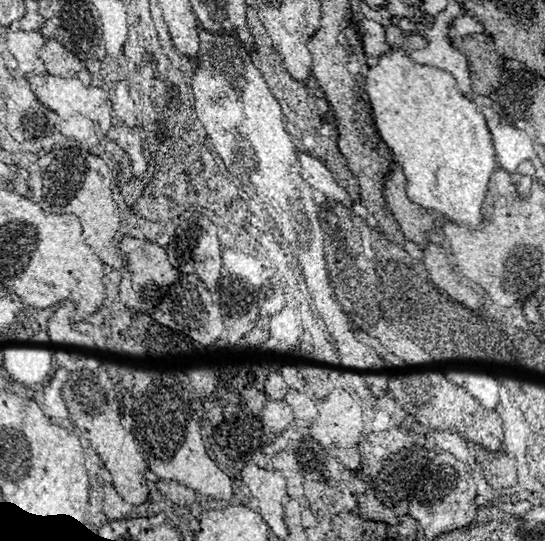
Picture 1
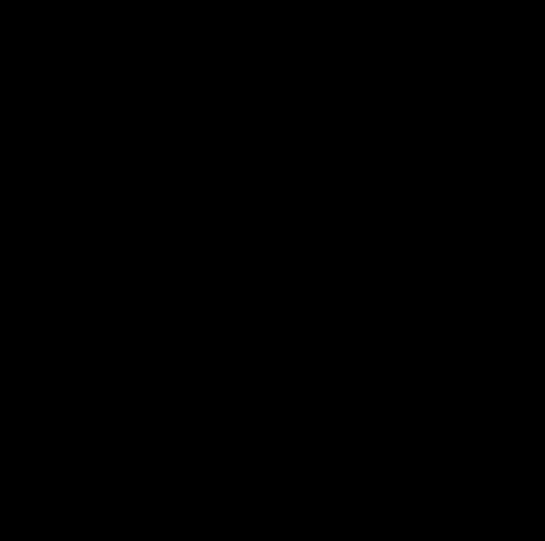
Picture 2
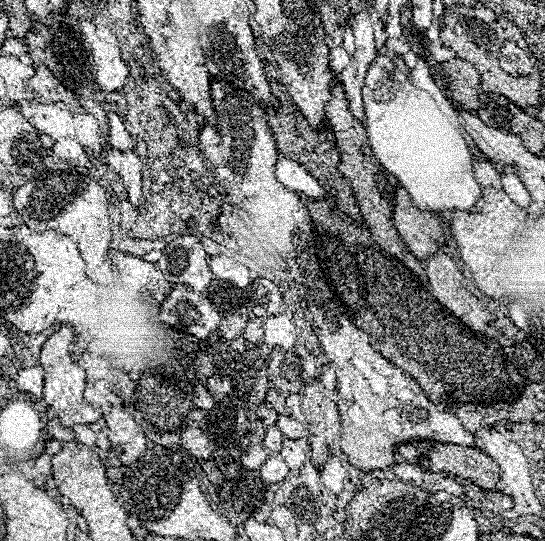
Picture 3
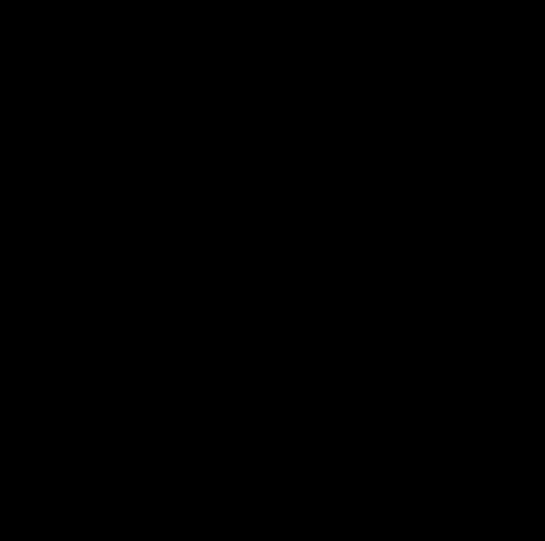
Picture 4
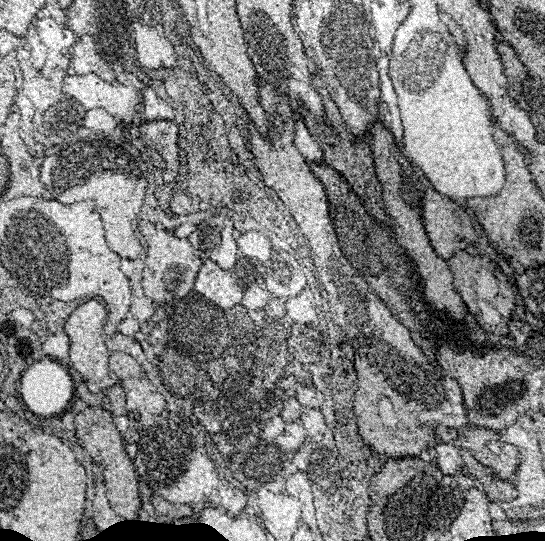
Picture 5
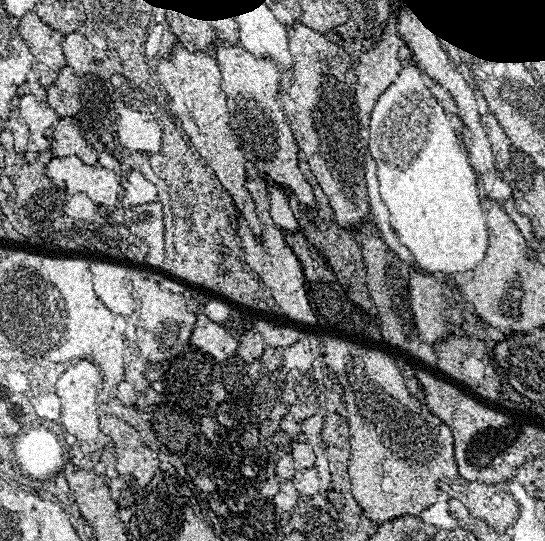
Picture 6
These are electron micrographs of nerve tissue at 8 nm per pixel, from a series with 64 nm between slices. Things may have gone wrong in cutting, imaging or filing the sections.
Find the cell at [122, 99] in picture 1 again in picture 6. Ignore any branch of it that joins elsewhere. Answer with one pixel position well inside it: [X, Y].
[138, 190]

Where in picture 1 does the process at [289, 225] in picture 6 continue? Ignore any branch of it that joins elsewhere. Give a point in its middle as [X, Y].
[317, 175]

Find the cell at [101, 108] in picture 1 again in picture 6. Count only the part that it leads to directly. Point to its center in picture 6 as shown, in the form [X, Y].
[71, 174]

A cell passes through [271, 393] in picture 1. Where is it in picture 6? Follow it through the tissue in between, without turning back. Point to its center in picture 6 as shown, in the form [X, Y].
[286, 470]

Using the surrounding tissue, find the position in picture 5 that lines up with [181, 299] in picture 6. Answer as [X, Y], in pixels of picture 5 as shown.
[189, 246]

